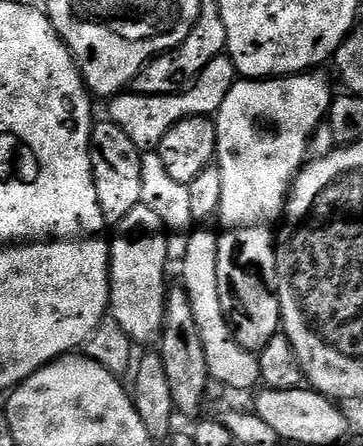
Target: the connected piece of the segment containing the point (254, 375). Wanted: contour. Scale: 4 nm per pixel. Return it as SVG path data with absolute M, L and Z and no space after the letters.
M194 228L188 234L186 257L179 262L180 284L191 301L195 315L195 327L199 327L199 339L203 339L203 355L207 358L207 371L214 382L229 389L249 389L259 381L259 357L252 349L245 349L232 335L223 315L223 303L219 303L217 282L217 233L214 230Z

